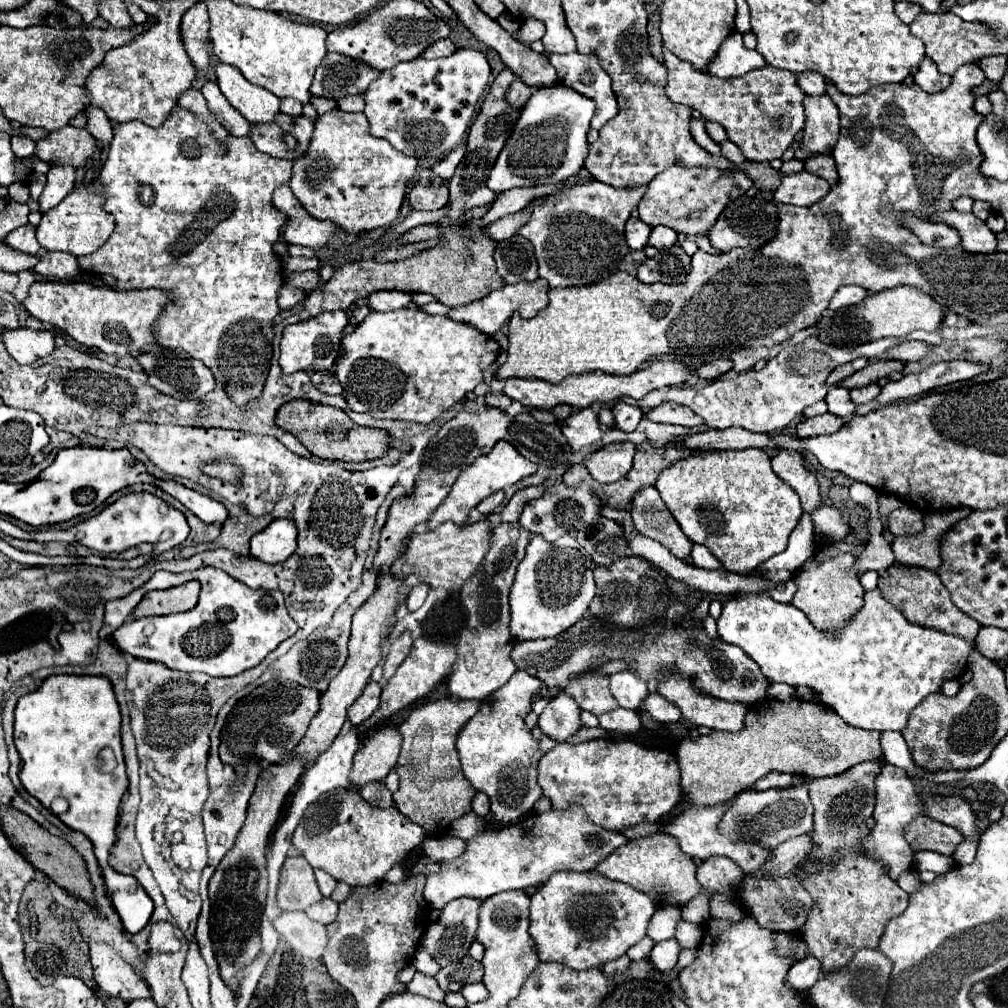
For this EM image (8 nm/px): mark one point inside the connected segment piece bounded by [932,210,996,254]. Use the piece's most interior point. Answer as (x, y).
(976, 237)

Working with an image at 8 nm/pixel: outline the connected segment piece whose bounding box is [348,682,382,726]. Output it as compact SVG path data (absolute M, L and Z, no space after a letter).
M378 682L366 684L360 698L348 708L348 720L352 722L352 726L362 724L364 720L368 720L374 714L374 710L380 704L380 692L382 692L382 686Z

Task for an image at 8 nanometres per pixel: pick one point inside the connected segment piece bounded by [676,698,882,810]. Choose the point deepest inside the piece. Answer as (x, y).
(806, 738)

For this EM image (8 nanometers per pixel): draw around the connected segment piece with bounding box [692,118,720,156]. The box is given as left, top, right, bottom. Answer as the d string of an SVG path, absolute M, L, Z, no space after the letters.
M696 118L692 120L692 136L694 136L694 140L696 140L702 148L706 148L710 154L720 156L720 146L708 136L708 132L706 132L702 120L696 120Z

